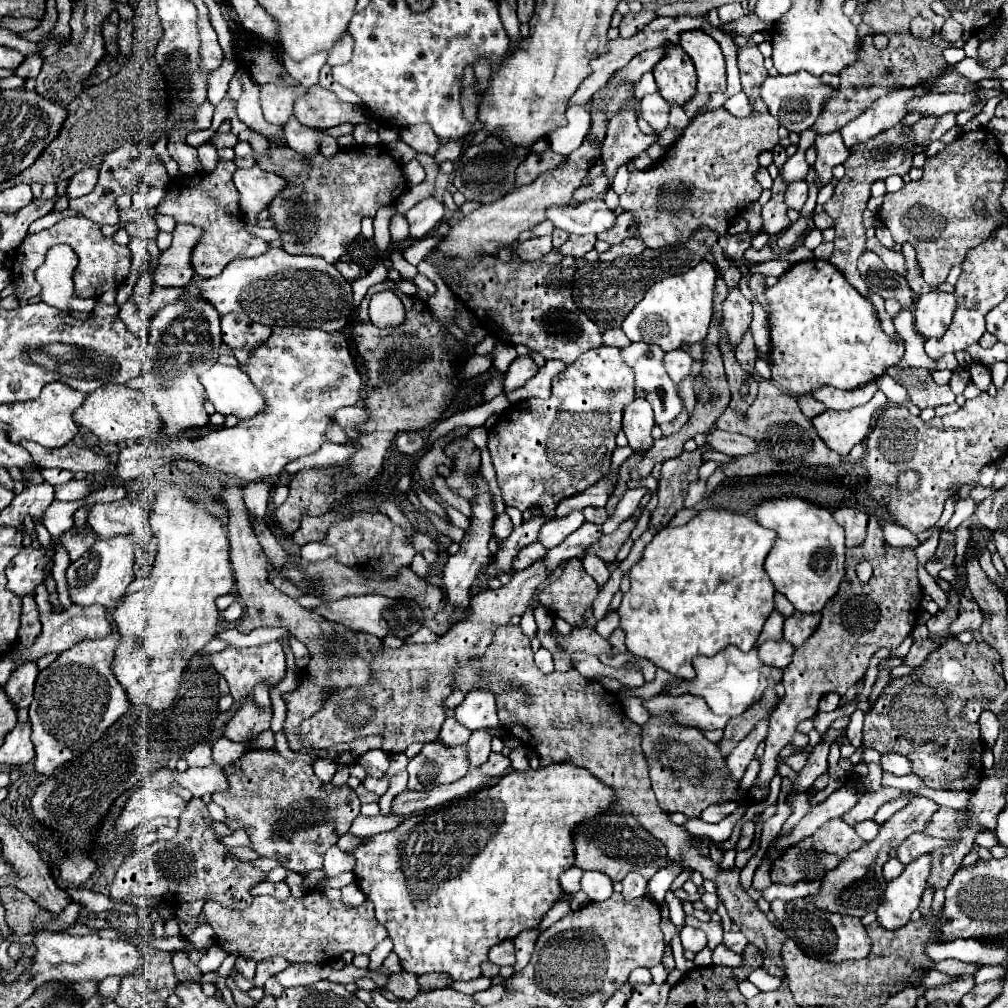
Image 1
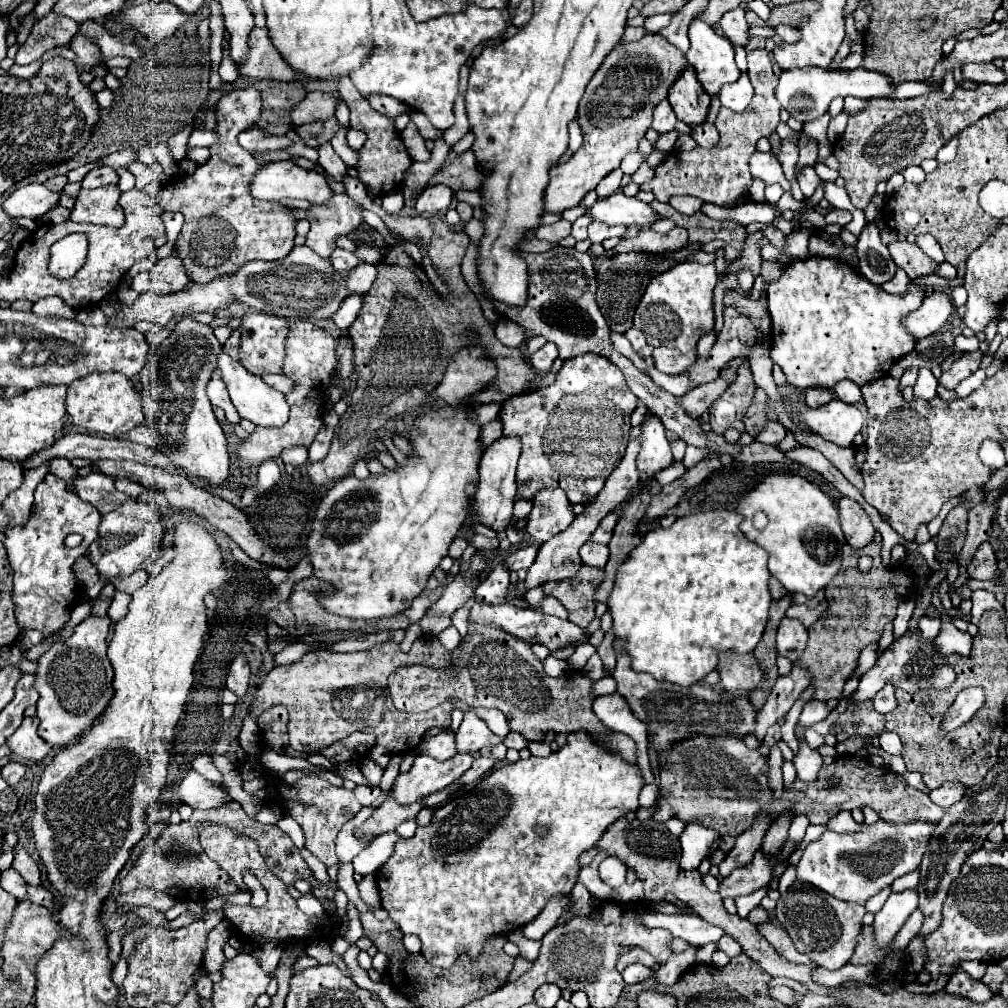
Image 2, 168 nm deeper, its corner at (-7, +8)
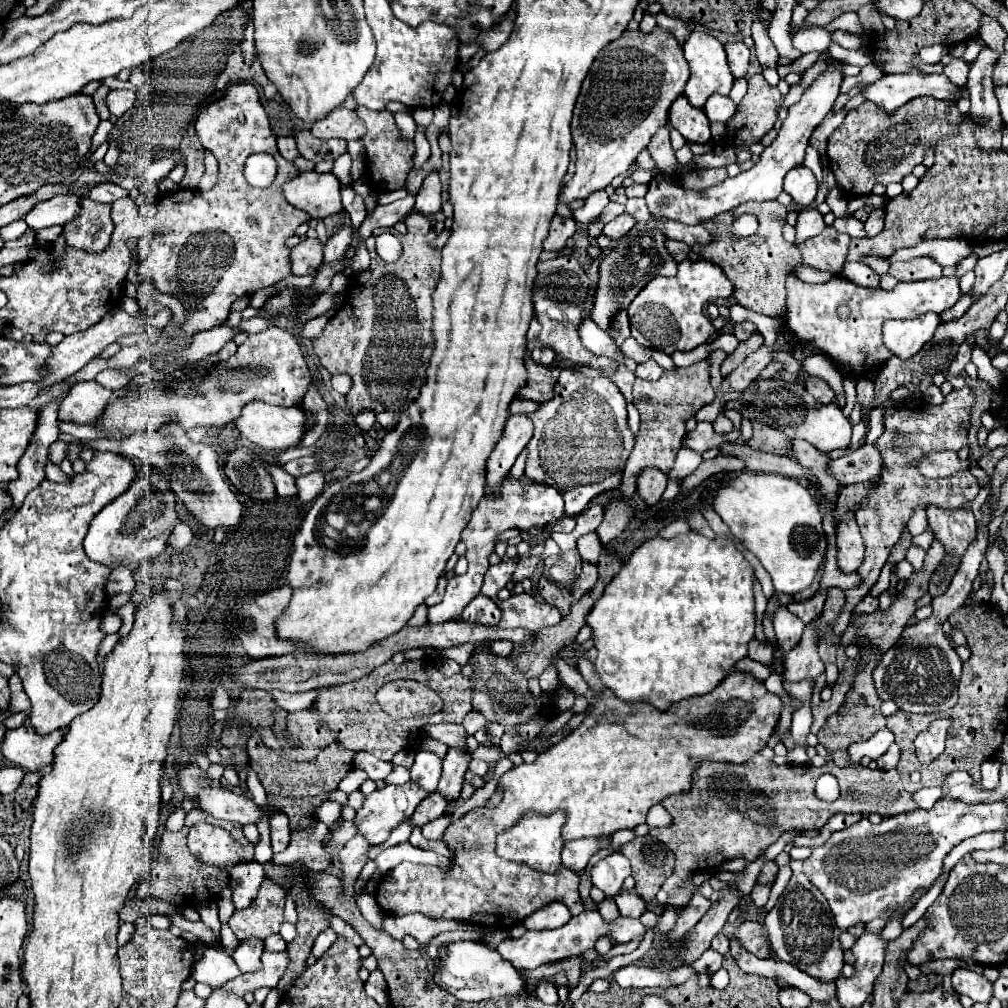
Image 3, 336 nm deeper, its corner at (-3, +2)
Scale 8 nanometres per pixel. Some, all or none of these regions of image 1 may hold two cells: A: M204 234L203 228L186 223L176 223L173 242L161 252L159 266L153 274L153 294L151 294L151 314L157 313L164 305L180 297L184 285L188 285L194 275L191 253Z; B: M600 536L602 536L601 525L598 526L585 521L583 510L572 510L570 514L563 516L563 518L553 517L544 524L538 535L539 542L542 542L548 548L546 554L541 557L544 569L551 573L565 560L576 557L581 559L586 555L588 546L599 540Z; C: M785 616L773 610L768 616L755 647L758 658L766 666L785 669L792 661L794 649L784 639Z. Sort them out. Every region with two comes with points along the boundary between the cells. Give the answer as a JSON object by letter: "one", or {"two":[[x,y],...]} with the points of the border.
{"A":{"two":[[154,285],[177,286],[181,290]]},"B":{"two":[[586,521],[559,543],[548,549]]},"C":{"two":[[783,639],[781,638],[777,641],[768,639],[756,648]]}}

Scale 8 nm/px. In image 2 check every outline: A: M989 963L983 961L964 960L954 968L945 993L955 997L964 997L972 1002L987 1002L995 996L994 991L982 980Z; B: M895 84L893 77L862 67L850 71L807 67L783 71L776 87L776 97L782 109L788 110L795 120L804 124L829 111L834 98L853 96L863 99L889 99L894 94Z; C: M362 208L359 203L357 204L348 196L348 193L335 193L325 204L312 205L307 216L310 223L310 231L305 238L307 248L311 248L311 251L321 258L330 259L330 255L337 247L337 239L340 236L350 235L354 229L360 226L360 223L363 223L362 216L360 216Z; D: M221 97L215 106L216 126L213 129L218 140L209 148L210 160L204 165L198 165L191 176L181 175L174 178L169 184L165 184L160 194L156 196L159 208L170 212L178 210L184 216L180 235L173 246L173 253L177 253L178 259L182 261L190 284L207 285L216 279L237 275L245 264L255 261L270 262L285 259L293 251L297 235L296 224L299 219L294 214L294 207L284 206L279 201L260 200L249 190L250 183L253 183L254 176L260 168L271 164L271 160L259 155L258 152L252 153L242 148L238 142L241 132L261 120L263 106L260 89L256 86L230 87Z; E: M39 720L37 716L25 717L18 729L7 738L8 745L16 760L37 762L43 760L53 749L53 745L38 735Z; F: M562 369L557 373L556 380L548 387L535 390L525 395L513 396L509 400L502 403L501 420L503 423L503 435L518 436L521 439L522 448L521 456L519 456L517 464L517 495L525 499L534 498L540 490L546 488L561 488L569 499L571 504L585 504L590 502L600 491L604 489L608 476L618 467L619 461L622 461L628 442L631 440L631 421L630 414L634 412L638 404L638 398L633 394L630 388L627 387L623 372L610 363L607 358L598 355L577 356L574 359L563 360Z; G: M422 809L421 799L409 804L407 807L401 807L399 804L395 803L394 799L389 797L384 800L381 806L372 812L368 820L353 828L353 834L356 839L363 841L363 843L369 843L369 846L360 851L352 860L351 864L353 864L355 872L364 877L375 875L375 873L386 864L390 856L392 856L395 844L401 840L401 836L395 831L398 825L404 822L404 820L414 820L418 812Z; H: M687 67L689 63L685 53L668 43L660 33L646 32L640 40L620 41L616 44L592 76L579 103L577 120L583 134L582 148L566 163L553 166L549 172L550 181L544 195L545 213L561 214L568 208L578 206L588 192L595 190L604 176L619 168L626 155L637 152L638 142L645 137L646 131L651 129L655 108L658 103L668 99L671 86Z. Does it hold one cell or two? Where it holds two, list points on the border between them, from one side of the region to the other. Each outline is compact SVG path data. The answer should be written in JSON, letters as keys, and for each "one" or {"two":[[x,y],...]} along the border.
{"A":{"two":[[957,966],[967,971],[973,977],[981,979]]},"B":"one","C":"one","D":"one","E":"one","F":"one","G":{"two":[[394,831],[380,834],[369,843]]},"H":"one"}

